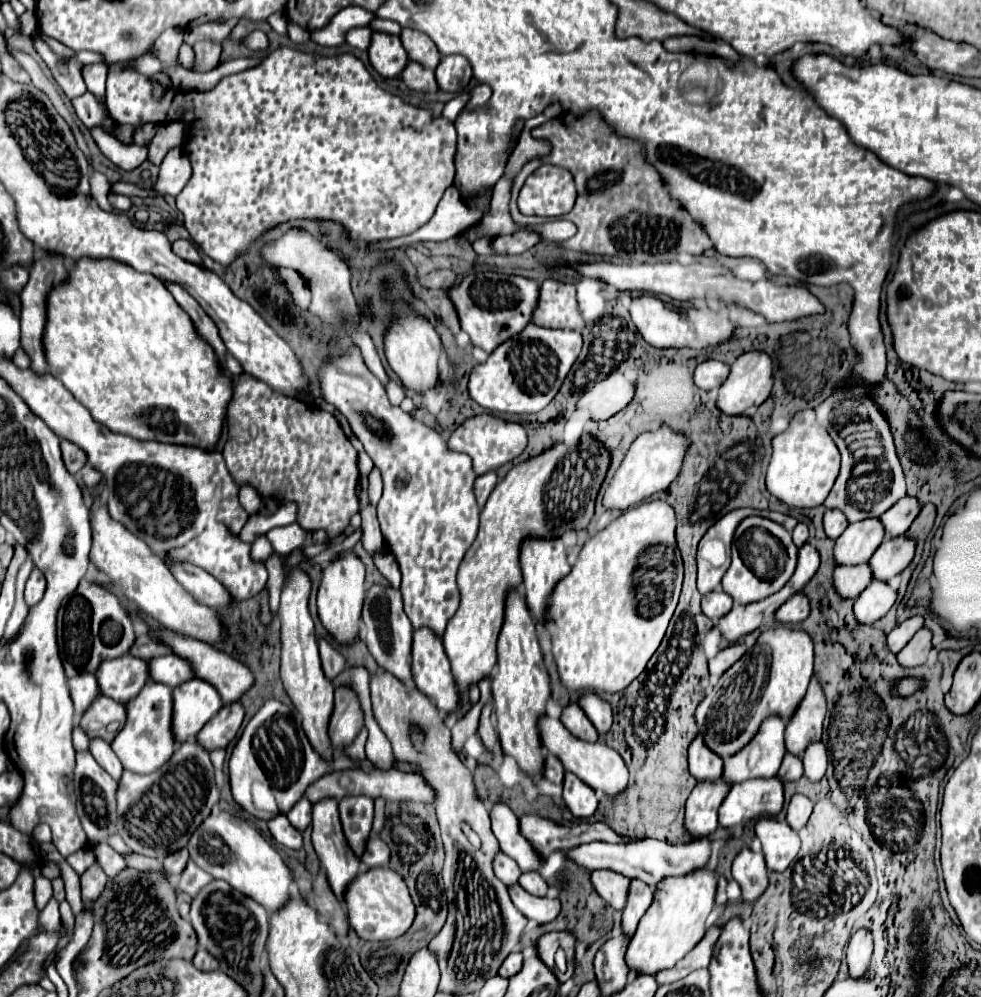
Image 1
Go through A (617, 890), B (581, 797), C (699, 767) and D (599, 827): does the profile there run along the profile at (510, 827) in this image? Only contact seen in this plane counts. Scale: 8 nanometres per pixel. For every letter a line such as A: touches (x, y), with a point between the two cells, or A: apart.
A: apart
B: apart
C: apart
D: touches (529, 840)

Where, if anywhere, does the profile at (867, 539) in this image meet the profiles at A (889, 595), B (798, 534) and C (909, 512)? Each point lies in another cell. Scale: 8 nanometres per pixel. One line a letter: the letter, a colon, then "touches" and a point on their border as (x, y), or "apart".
A: apart
B: apart
C: touches (882, 527)

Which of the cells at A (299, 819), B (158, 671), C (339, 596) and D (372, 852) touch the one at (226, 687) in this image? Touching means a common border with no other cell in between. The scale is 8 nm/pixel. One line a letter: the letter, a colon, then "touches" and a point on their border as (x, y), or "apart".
A: apart
B: touches (187, 660)
C: apart
D: apart

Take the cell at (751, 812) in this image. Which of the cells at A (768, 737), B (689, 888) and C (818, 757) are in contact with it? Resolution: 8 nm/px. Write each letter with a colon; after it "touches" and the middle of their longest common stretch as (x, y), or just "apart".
A: touches (752, 779)
B: apart
C: apart

